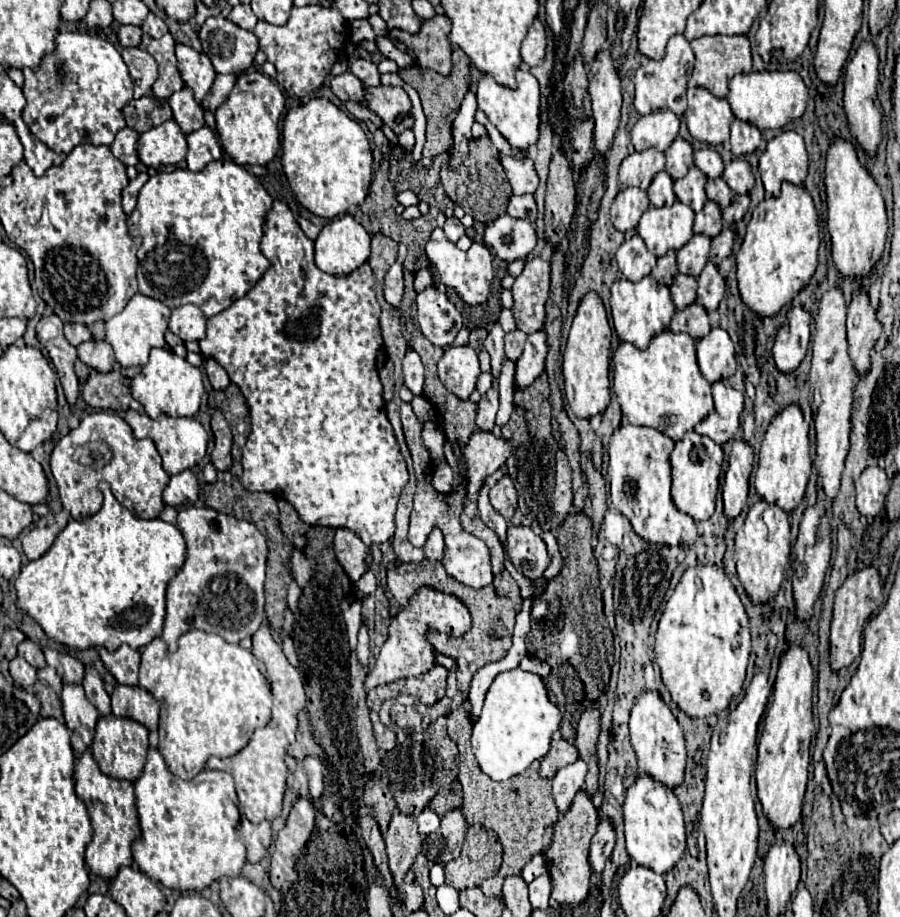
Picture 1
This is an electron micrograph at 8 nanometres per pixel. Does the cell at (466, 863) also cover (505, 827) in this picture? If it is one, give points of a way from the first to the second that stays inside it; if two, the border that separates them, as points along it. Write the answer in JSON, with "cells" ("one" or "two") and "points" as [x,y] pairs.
{"cells":"two","points":[[468,825],[480,824],[485,828],[494,830],[500,838],[503,847],[503,857],[499,871],[493,878],[485,880],[480,887]]}

